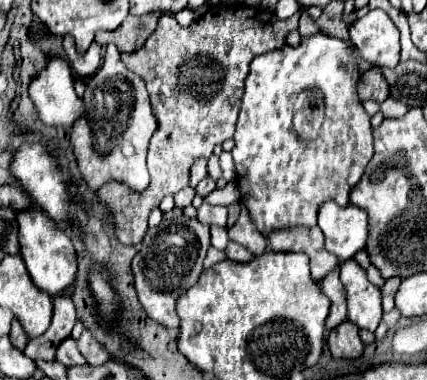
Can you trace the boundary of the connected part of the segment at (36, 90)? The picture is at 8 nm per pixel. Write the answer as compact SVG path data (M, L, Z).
M50 56L48 64L30 78L28 94L40 112L40 120L46 126L66 126L68 128L84 112L84 102L74 92L74 80L72 80L70 66L64 58L58 58L58 56Z

